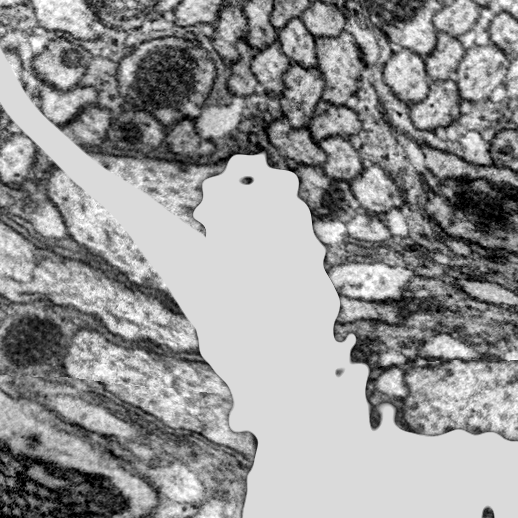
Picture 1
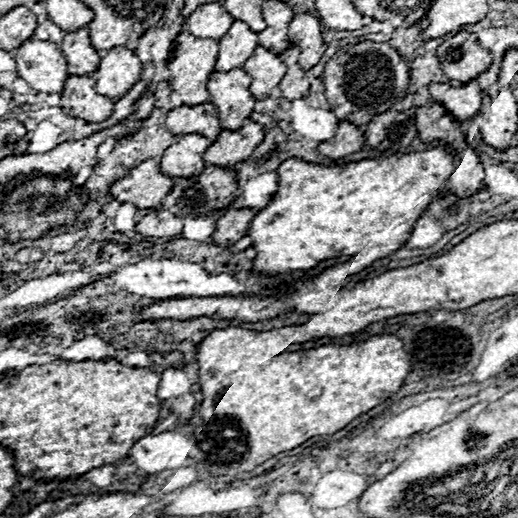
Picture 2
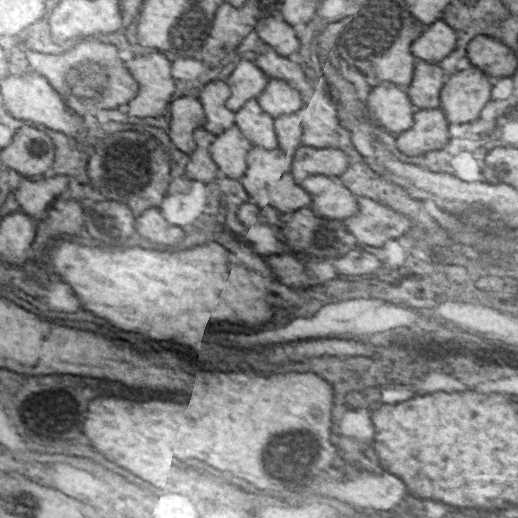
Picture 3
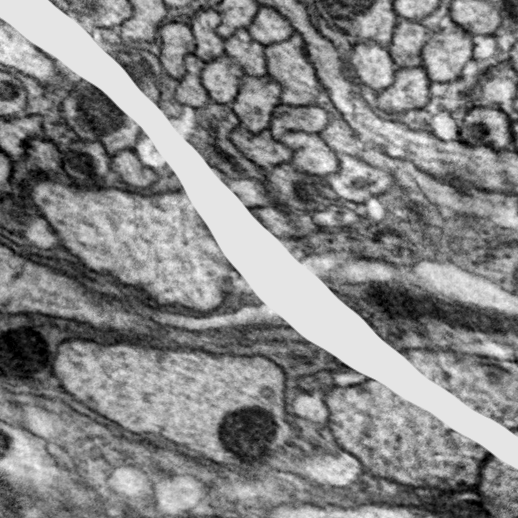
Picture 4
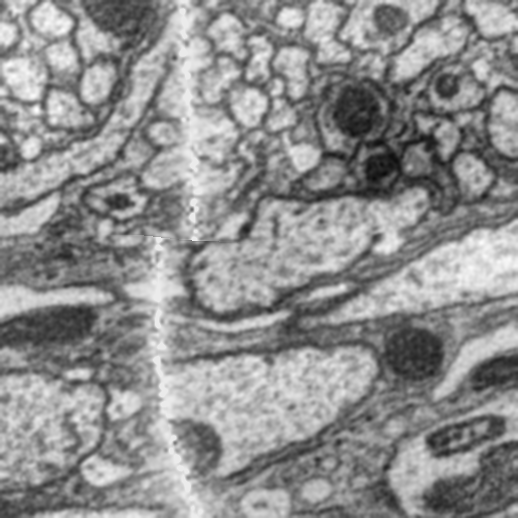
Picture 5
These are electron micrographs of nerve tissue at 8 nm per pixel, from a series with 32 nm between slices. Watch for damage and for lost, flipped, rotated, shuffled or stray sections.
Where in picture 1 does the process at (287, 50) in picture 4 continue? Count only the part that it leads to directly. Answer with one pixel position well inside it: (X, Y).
(340, 61)

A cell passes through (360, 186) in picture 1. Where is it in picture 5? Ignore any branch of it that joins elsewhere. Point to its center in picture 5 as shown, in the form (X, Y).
(120, 198)

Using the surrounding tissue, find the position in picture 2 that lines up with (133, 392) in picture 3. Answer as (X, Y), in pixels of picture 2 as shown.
(354, 334)

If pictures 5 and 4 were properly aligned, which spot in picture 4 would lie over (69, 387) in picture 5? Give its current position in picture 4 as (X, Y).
(363, 389)

